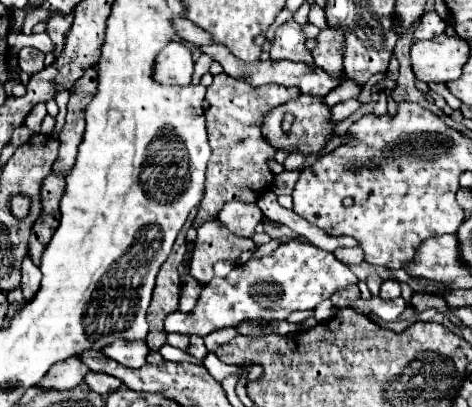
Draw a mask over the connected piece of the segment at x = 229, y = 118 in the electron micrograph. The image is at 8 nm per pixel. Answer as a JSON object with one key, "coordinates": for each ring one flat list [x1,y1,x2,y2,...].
{"coordinates":[[226,73,214,77,214,83,208,87,206,93,206,99,210,101,210,109,206,111,206,127,212,155,206,169,206,193,202,205,198,207,194,227,200,227,208,219,214,219,224,203,232,199,256,203,258,197,270,189,274,173,268,169,268,159,274,157,274,149,270,149,270,145,262,141,258,125,262,125,262,117,270,109,290,99,288,93,288,87,274,83,254,87,246,81,232,79]]}

